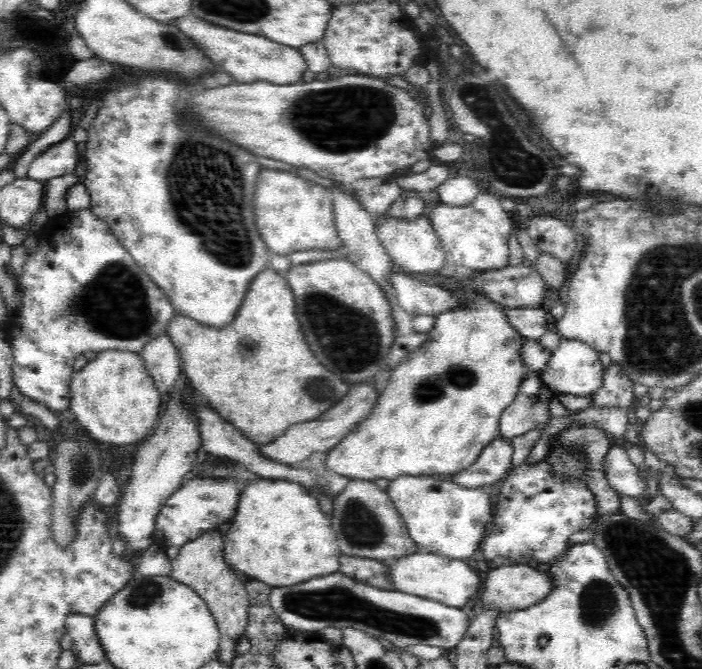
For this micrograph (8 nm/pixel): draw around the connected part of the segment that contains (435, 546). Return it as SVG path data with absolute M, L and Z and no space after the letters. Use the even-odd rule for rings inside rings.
M402 475L391 480L386 491L418 548L445 557L463 560L472 556L495 513L495 491L488 486L466 488L433 475Z

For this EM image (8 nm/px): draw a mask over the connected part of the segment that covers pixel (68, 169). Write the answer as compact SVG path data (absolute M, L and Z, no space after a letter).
M70 136L43 153L36 154L36 158L30 163L27 176L32 180L45 182L66 173L74 173L79 157L76 144Z

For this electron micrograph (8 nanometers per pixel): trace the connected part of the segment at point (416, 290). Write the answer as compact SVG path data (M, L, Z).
M390 274L390 286L396 293L400 307L411 317L415 315L442 314L456 308L462 301L438 286L431 286L412 275Z

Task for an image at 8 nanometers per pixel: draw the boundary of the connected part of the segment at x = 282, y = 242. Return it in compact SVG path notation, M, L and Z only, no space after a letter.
M262 170L254 196L255 224L260 237L276 255L288 255L300 250L332 250L343 248L334 222L334 197L316 182L294 172Z

